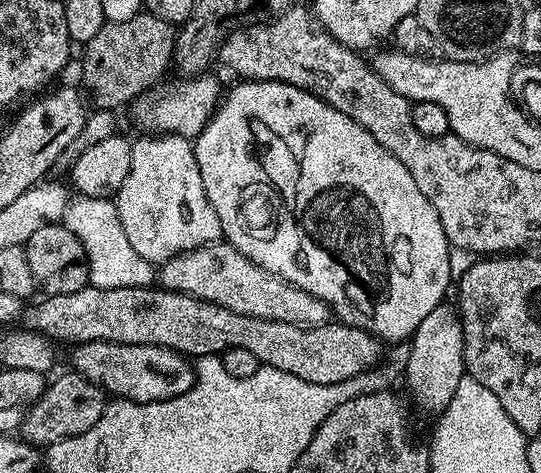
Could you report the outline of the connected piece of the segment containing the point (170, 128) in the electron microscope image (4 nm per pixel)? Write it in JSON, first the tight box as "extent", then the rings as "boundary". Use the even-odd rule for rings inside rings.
{"extent":[134,74,222,138],"boundary":[[[197,74],[180,78],[177,79],[177,84],[161,83],[139,97],[134,109],[136,108],[137,122],[144,127],[143,131],[148,134],[171,134],[195,138],[207,126],[222,99],[219,82],[208,75]]]}

